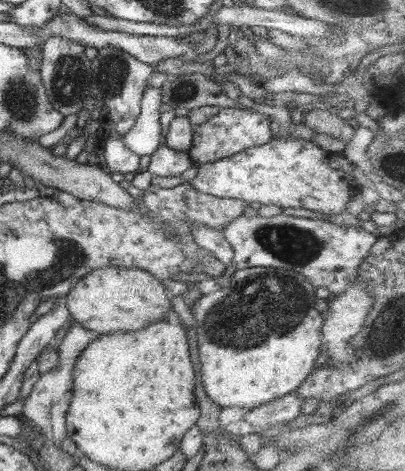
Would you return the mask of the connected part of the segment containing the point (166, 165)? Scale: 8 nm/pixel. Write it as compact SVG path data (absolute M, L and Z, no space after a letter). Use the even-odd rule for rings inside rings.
M163 144L151 155L151 163L146 171L152 172L153 176L181 176L196 165L187 151L178 152Z

